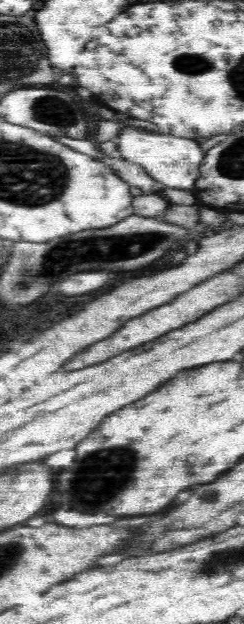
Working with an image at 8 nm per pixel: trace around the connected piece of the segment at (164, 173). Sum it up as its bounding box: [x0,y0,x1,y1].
[118,127,204,189]

